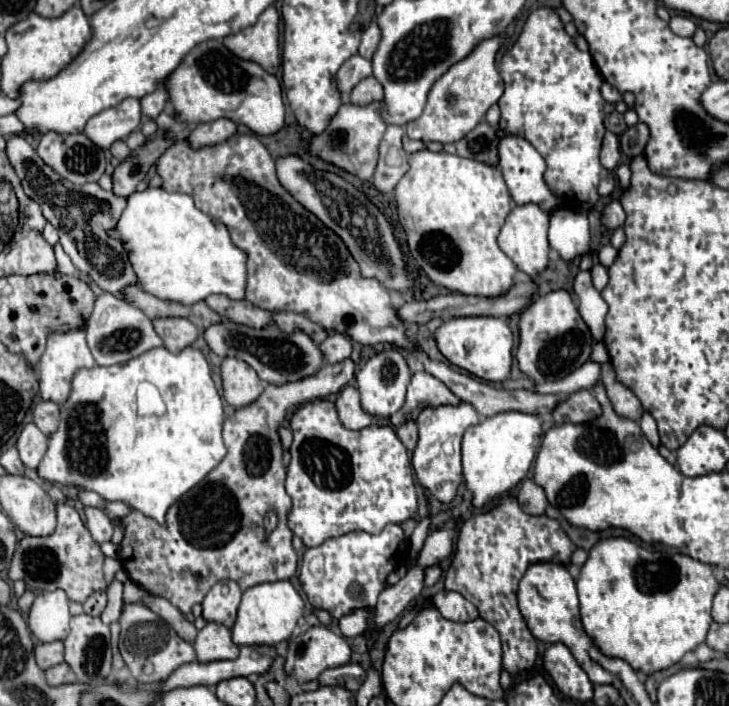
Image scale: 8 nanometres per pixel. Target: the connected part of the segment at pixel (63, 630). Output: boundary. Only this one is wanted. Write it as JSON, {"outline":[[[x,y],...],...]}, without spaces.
{"outline":[[[63,590],[41,592],[29,614],[29,630],[39,642],[65,640],[69,632],[69,600]]]}

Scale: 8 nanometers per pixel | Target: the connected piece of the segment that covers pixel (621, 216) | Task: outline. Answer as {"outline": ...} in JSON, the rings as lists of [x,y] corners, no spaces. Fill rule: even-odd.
{"outline":[[[613,200],[611,204],[605,206],[601,220],[603,220],[603,224],[605,224],[609,230],[615,230],[617,226],[623,226],[623,222],[625,222],[625,212],[623,212],[623,206],[619,204],[619,200]]]}

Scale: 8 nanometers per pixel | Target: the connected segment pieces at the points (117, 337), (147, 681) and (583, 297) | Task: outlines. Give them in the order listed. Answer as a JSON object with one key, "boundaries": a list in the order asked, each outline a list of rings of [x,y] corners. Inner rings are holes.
{"boundaries":[[[[103,292],[95,300],[91,320],[87,320],[87,346],[99,366],[125,364],[151,348],[159,348],[161,344],[163,340],[153,330],[151,320],[139,308],[127,304],[125,300],[119,300],[117,296],[111,296],[109,292]]],[[[125,604],[121,618],[121,636],[119,636],[119,652],[129,666],[133,678],[141,686],[151,686],[153,682],[165,680],[173,670],[177,670],[181,664],[195,660],[195,650],[189,642],[181,640],[177,632],[157,614],[153,614],[143,604]]],[[[579,272],[573,284],[573,292],[577,296],[577,310],[583,322],[589,326],[591,336],[595,340],[603,338],[605,332],[605,316],[607,316],[607,302],[591,284],[589,272]]]]}

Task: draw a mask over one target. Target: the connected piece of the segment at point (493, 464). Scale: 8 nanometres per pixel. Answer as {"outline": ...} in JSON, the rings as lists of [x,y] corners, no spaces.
{"outline":[[[501,412],[499,416],[491,416],[465,430],[461,442],[463,478],[467,490],[473,494],[471,502],[475,508],[483,508],[495,496],[507,494],[525,478],[531,462],[535,460],[535,452],[539,450],[541,436],[541,418],[523,412]]]}

